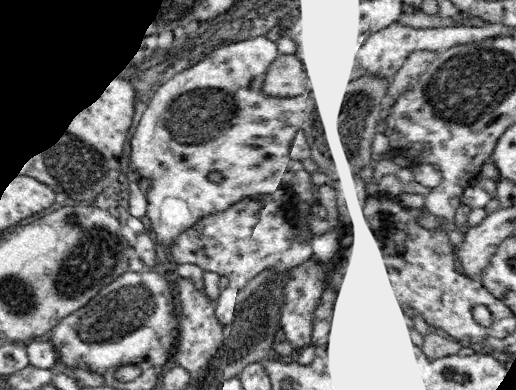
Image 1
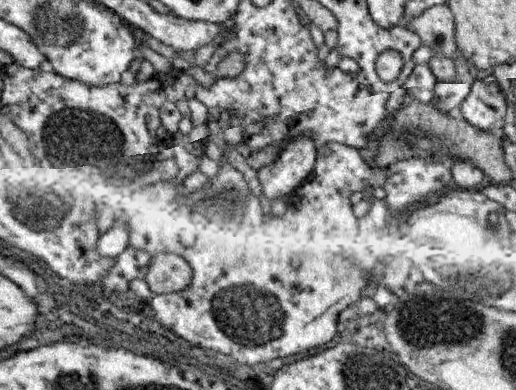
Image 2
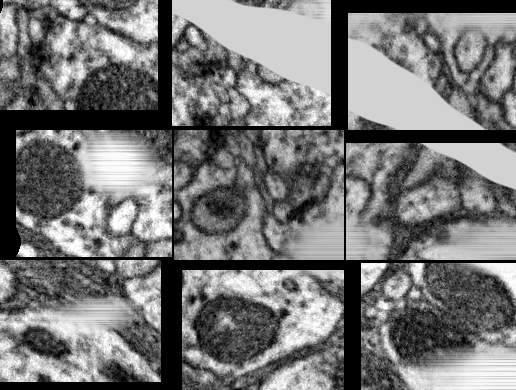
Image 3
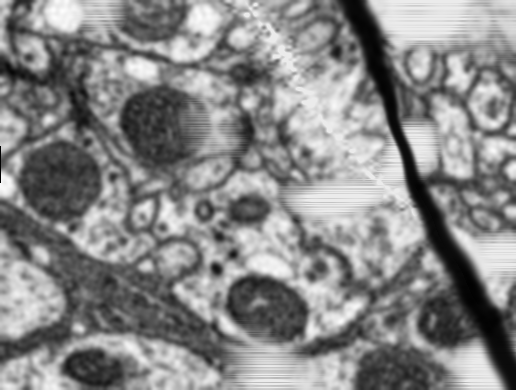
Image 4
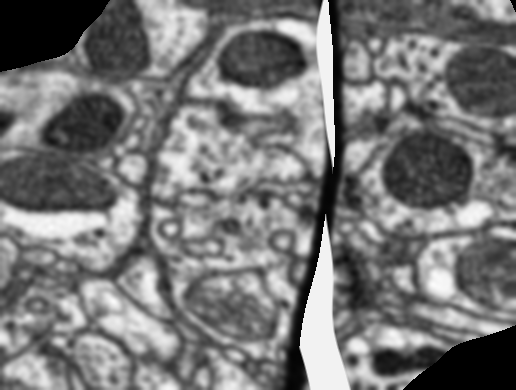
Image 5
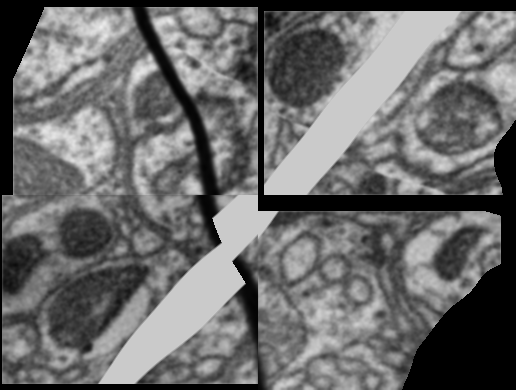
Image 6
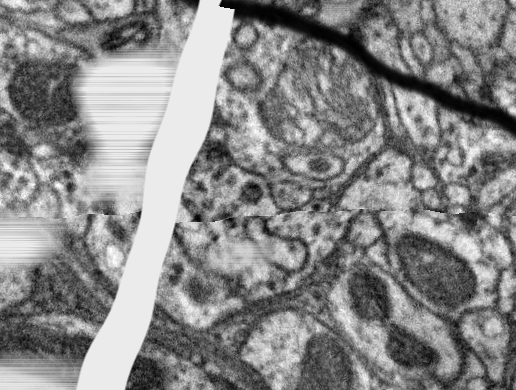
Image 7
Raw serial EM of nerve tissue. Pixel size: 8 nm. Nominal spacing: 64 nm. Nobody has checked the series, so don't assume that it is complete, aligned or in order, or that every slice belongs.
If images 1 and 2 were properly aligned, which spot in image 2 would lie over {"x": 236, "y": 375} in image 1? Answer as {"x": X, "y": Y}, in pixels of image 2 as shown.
{"x": 455, "y": 117}

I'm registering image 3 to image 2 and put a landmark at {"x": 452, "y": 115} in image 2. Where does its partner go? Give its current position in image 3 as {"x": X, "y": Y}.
{"x": 489, "y": 114}

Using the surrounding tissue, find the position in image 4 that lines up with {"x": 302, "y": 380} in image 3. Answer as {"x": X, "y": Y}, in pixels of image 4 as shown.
{"x": 323, "y": 377}

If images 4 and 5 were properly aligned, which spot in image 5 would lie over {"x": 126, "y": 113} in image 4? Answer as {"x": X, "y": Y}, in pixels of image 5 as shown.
{"x": 470, "y": 164}

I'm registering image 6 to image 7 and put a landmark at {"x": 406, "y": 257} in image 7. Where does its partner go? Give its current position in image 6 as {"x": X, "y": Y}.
{"x": 111, "y": 282}

